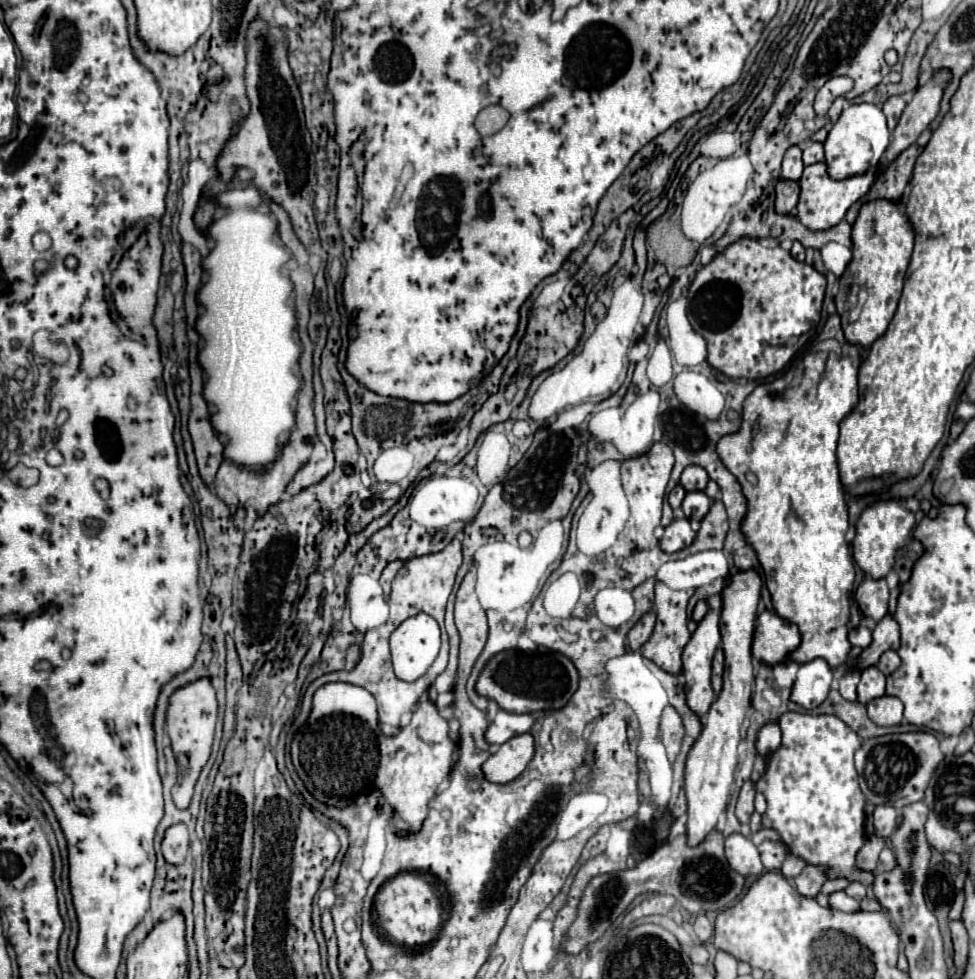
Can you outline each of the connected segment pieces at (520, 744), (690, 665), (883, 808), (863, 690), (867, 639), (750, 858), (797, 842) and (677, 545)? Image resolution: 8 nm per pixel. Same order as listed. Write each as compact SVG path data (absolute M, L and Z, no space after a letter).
M531 733L517 735L503 743L485 763L483 773L491 783L509 783L517 779L535 755L535 739Z
M709 609L709 613L705 615L705 619L699 623L697 631L693 633L691 641L687 643L685 651L683 651L683 675L685 675L685 699L689 709L703 719L703 715L707 715L715 693L711 687L711 661L713 661L713 653L717 649L717 645L721 643L721 631L719 631L719 613Z
M877 805L875 807L875 833L879 837L889 837L897 827L897 809L891 805Z
M869 667L861 673L861 681L857 685L857 699L859 703L867 705L871 699L885 695L885 675L877 667Z
M863 625L851 629L851 631L849 631L849 643L855 645L855 647L865 649L865 647L871 643L871 631L869 631L867 627L863 627Z
M741 833L729 835L725 839L725 857L729 865L741 875L761 875L763 873L763 863L759 859L757 847Z
M789 711L789 713L783 713L781 717L779 717L779 727L781 727L781 731L783 731L783 745L769 757L769 761L767 761L767 769L765 769L765 773L763 773L763 777L757 781L757 785L755 785L755 789L759 791L759 793L763 793L765 795L765 799L767 799L767 811L763 813L763 827L769 827L769 829L775 829L779 835L781 835L781 841L787 845L787 849L789 849L789 853L791 855L795 855L795 857L801 857L807 865L819 865L819 867L827 867L827 877L829 879L839 879L839 877L843 877L843 879L847 879L847 881L859 881L859 883L863 883L865 887L869 887L871 883L873 883L873 873L871 871L865 871L865 869L859 869L857 867L857 853L861 851L861 847L863 847L863 843L865 843L865 829L863 829L863 821L865 821L865 795L861 793L861 789L859 789L859 775L857 775L857 771L855 771L855 765L853 765L853 755L855 755L855 751L861 747L861 739L859 739L859 735L847 725L847 723L843 723L839 717L835 717L835 715L809 715L809 713L793 713L793 711Z
M675 519L669 527L665 527L665 535L661 539L661 549L665 553L675 553L689 547L695 539L695 531L689 519Z

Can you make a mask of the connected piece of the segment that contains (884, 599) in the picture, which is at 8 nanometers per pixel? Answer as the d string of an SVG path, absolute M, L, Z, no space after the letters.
M867 577L855 591L855 601L865 617L881 621L887 615L889 605L889 587L885 579Z

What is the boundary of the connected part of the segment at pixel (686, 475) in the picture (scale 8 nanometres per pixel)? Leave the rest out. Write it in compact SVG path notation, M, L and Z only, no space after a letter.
M689 465L681 473L681 485L685 487L685 491L703 491L705 485L707 485L707 481L709 481L709 475L699 465Z

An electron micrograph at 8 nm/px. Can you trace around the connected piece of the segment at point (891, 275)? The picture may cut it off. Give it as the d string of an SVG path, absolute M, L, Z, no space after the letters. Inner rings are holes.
M885 201L865 203L853 225L853 259L847 265L847 271L839 277L839 293L835 297L835 303L841 307L839 313L843 317L843 333L847 343L857 345L861 349L869 349L879 337L885 335L897 309L897 301L901 297L903 279L911 253L913 253L913 229L905 219L903 205ZM861 291L865 291L861 315L855 323L849 325L847 313L849 309L859 305Z

